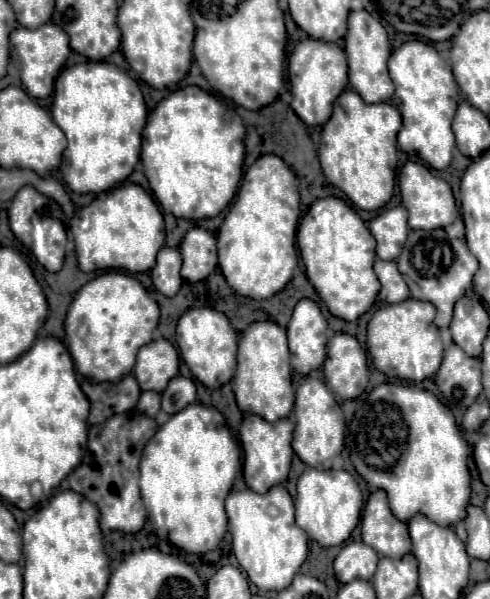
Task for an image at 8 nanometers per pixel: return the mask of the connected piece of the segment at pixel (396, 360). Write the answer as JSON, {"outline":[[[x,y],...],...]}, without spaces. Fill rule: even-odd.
{"outline":[[[407,298],[405,302],[379,308],[367,326],[367,348],[375,368],[389,378],[399,380],[423,382],[425,378],[431,378],[439,370],[443,358],[439,330],[427,332],[433,318],[435,306],[431,302],[421,302],[415,298]]]}

